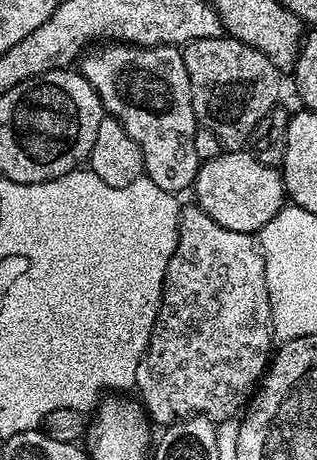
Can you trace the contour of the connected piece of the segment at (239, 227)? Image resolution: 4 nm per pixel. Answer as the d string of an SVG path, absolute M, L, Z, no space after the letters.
M242 150L223 152L201 163L194 178L192 194L195 194L196 205L216 224L232 232L254 234L279 214L287 201L288 195L282 175L275 167L260 164L254 155Z

